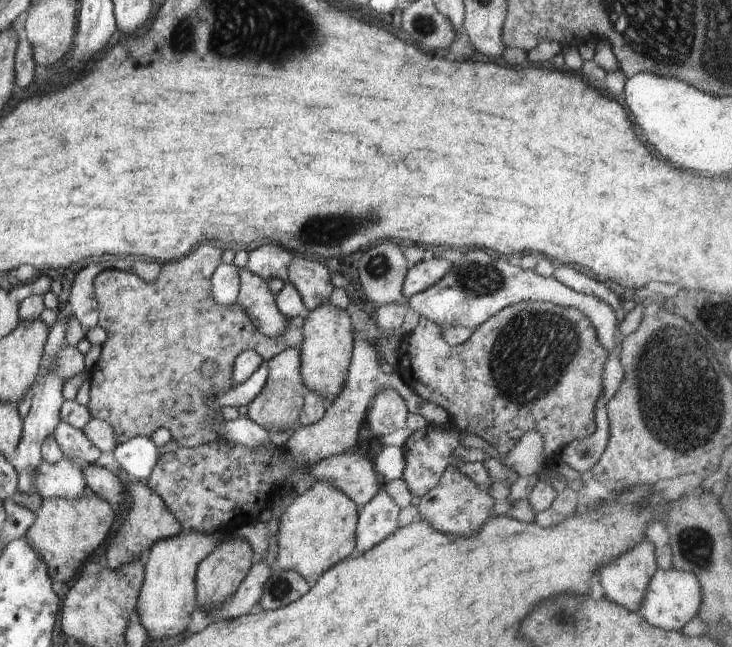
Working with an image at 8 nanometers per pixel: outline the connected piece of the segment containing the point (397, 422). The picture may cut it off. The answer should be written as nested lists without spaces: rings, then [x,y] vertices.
[[[380,389],[372,398],[367,410],[367,422],[376,436],[390,434],[406,428],[407,409],[405,400],[394,389]]]

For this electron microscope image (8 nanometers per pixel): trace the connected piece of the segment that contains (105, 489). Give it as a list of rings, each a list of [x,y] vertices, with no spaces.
[[[86,465],[83,475],[92,492],[110,504],[114,510],[123,502],[127,502],[126,487],[114,473],[98,465]]]

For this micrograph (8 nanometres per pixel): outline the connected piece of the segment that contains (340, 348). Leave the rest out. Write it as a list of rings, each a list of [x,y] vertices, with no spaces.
[[[329,300],[322,303],[311,313],[306,312],[303,332],[303,343],[300,351],[301,377],[307,391],[312,391],[333,403],[345,386],[349,362],[353,351],[352,320],[346,310],[331,305]]]

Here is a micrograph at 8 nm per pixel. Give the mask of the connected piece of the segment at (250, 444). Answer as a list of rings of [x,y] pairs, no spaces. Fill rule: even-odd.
[[[241,416],[235,421],[216,419],[211,426],[216,433],[223,435],[224,439],[237,442],[246,448],[258,448],[272,443],[268,437],[268,431],[247,416]]]

